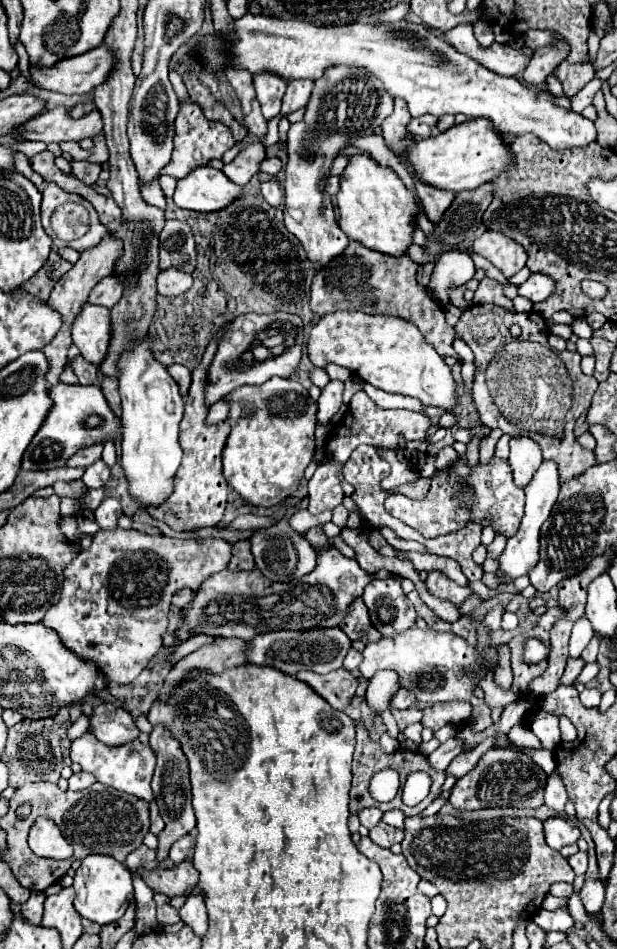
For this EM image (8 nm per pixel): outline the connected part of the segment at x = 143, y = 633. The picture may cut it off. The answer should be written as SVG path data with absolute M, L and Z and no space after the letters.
M108 529L92 537L92 545L82 549L80 555L66 567L66 581L60 601L52 605L42 623L54 629L62 643L82 659L92 659L116 683L132 683L148 661L162 647L162 635L168 627L168 611L172 595L182 587L198 589L210 575L224 571L232 559L232 541L206 537L206 539L176 539L154 537L134 529Z

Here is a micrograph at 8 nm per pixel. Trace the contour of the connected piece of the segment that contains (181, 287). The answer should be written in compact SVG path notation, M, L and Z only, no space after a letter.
M166 269L158 275L158 293L166 297L178 297L186 293L192 287L192 283L192 275L182 273L180 269Z

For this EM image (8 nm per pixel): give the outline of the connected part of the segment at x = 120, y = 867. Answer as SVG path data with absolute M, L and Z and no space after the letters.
M94 853L94 855L84 857L82 865L78 867L74 875L74 889L76 889L76 899L74 899L76 911L86 919L96 921L98 925L108 925L108 923L118 921L126 913L130 899L134 899L132 873L128 871L124 863L108 855Z

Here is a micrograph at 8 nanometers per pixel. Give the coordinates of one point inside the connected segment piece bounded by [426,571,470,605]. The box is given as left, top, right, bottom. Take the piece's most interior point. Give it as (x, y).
(439, 585)

